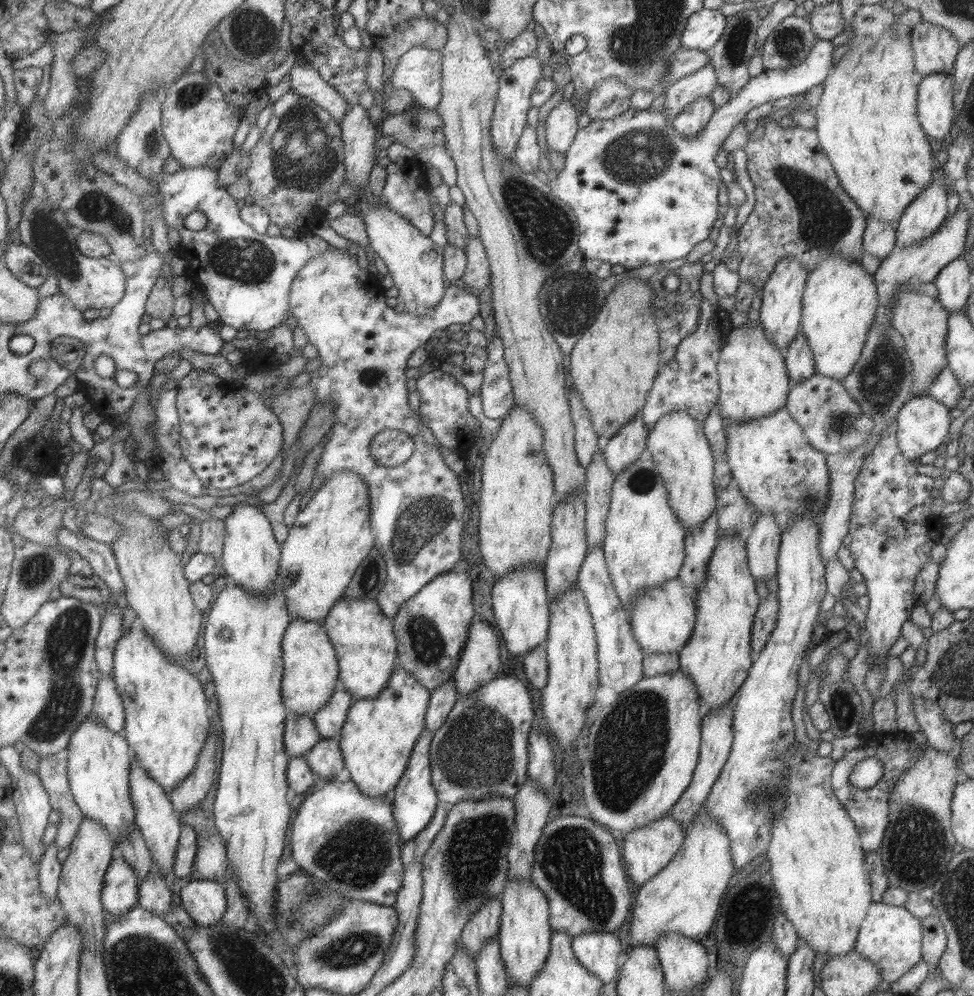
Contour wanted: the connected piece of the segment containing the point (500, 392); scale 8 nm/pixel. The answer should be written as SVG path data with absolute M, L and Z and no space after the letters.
M497 334L487 342L485 349L488 352L488 360L483 370L483 383L479 391L483 412L488 418L502 420L516 404L509 366L504 358L503 340Z

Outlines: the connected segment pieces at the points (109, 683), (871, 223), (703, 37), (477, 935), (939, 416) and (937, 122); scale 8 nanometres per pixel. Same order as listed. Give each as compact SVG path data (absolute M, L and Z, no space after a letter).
M113 675L100 677L94 698L94 714L112 732L122 733L125 727L125 708Z
M867 218L868 226L863 232L863 248L872 256L884 260L897 244L896 226L890 226L884 220Z
M700 9L688 17L681 36L681 46L710 52L720 40L727 17L717 9Z
M488 899L474 914L461 932L461 942L467 948L469 955L475 960L482 945L498 937L501 923L502 907L498 899Z
M927 392L914 395L911 399L908 399L896 416L897 439L902 454L907 459L919 460L918 458L922 454L930 450L936 450L940 444L946 442L948 429L952 421L950 412L950 408L942 401L936 400Z
M952 73L930 74L918 84L918 120L928 137L937 141L944 140L950 134L955 120L952 91Z

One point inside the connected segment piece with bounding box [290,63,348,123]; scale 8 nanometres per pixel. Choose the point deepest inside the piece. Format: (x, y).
(304, 80)

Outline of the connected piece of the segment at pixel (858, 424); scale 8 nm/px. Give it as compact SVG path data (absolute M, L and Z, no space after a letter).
M818 372L800 382L792 382L785 407L802 427L809 443L825 455L853 451L869 437L873 425L839 380Z

